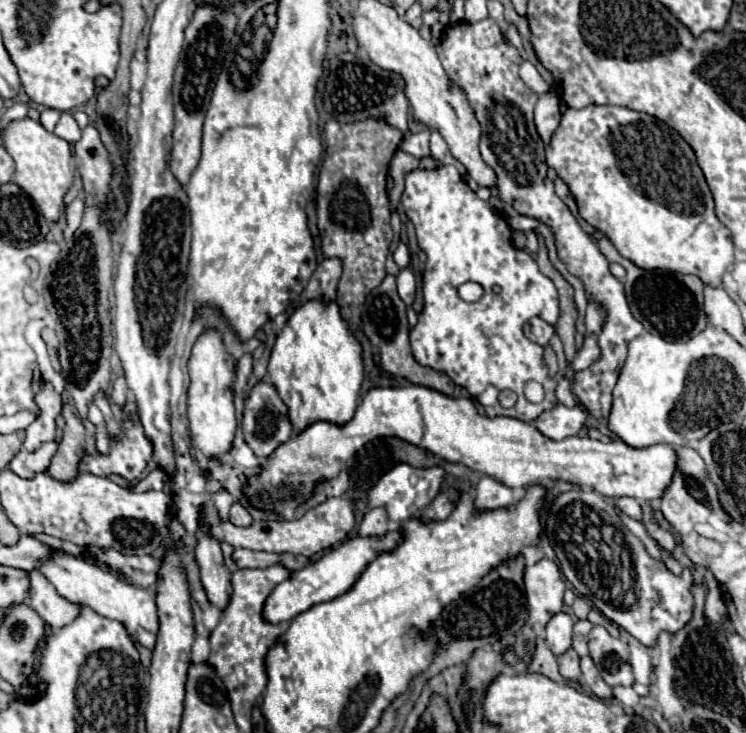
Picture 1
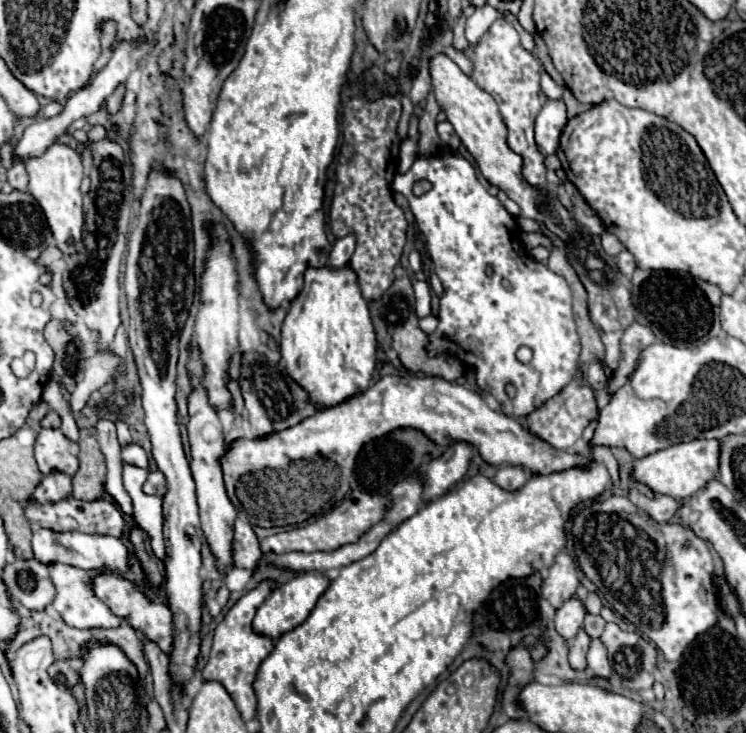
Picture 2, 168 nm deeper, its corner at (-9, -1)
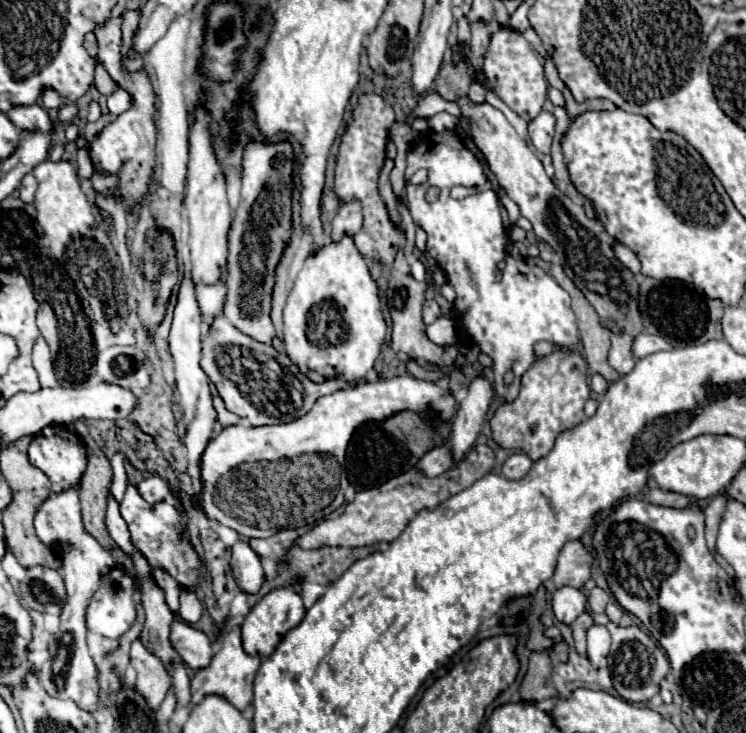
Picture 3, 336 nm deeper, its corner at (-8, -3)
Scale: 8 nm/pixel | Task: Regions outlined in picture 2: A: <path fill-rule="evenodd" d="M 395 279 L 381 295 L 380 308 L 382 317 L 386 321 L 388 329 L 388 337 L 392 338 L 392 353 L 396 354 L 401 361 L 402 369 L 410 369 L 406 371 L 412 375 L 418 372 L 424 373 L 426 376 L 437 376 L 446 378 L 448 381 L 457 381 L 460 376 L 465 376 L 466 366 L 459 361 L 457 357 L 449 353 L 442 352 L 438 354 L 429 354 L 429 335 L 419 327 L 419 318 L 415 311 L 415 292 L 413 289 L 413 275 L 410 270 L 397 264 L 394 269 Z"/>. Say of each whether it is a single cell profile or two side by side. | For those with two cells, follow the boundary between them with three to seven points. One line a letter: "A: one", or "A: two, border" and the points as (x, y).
A: one

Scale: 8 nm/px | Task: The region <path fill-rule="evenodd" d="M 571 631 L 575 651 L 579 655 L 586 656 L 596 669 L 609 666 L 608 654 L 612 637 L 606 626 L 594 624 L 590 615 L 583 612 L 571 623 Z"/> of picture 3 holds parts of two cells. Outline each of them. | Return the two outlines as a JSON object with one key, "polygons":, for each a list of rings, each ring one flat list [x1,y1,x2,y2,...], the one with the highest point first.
{"polygons":[[[583,612,573,623,571,623,571,631,575,640,575,651,579,655,586,656,586,633,592,627,594,622,589,614]],[[593,624,586,633,586,658,599,669,609,666,608,654,612,637,606,626]]]}

